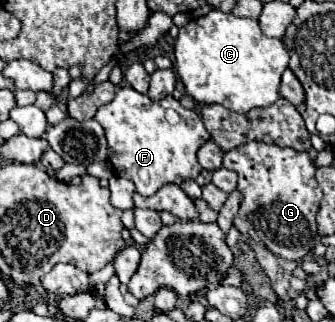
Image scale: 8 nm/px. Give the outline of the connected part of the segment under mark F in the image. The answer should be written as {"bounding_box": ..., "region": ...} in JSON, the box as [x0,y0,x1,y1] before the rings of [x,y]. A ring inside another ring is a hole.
{"bounding_box":[94,86,210,196],"region":[[[120,86],[114,100],[102,104],[94,118],[104,128],[108,160],[116,168],[114,172],[132,180],[138,194],[152,196],[164,184],[182,184],[184,180],[194,180],[202,172],[196,152],[210,134],[204,128],[202,118],[194,110],[186,110],[174,96],[154,102],[132,86]]]}

